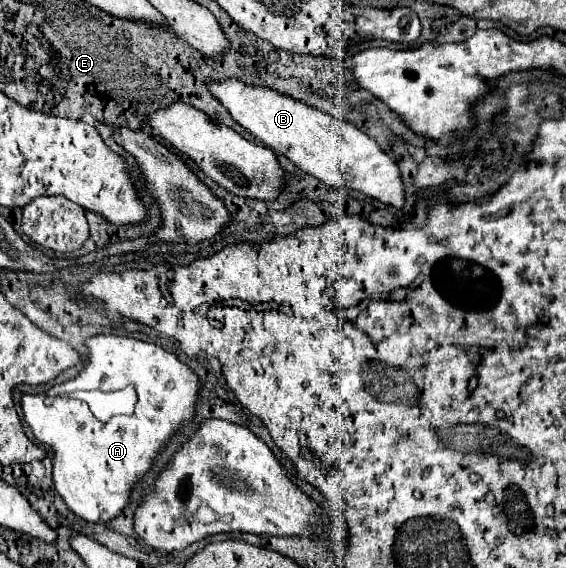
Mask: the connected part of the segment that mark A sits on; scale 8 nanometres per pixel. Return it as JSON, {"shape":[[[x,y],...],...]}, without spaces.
{"shape":[[[98,334],[86,340],[86,348],[88,348],[88,360],[86,366],[82,368],[82,372],[74,378],[58,385],[52,386],[44,394],[22,394],[20,398],[20,406],[22,406],[22,414],[26,424],[32,428],[34,438],[44,444],[46,448],[52,450],[52,480],[54,480],[54,488],[56,492],[62,496],[62,500],[66,502],[66,506],[80,518],[84,518],[86,522],[98,522],[104,524],[108,520],[112,520],[114,516],[118,516],[122,512],[122,508],[126,506],[128,494],[134,486],[134,482],[138,482],[144,472],[150,470],[156,452],[162,450],[162,446],[166,444],[166,440],[180,428],[180,424],[184,420],[192,420],[194,418],[194,406],[198,400],[198,376],[186,366],[182,364],[172,352],[156,346],[154,342],[142,342],[142,340],[134,340],[128,336],[114,336],[114,334]]]}

